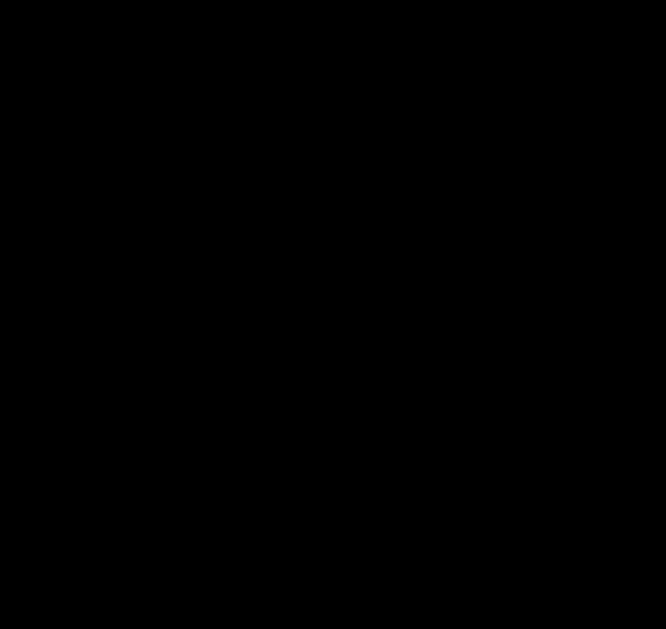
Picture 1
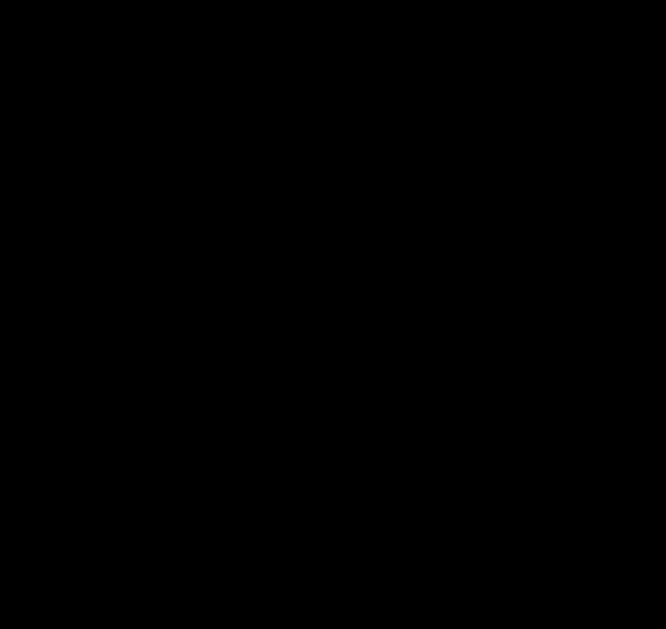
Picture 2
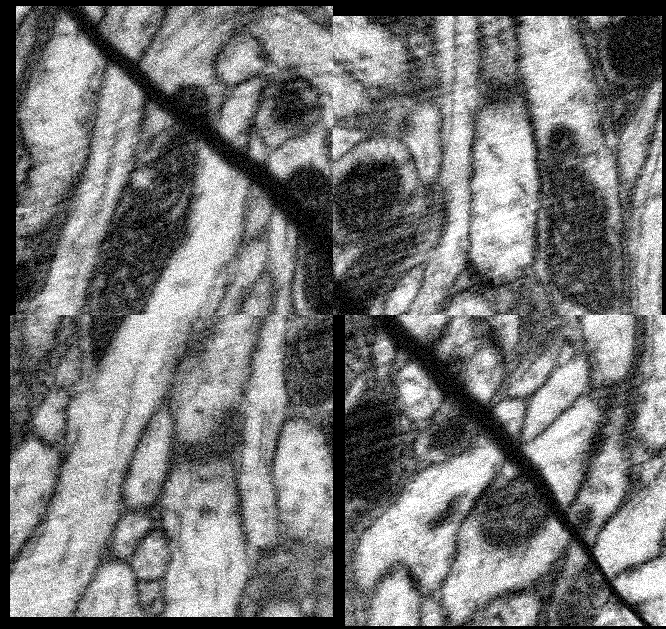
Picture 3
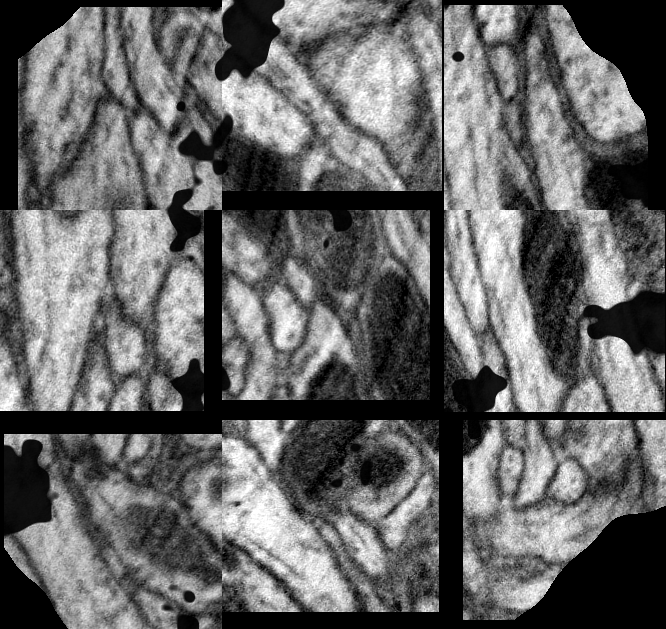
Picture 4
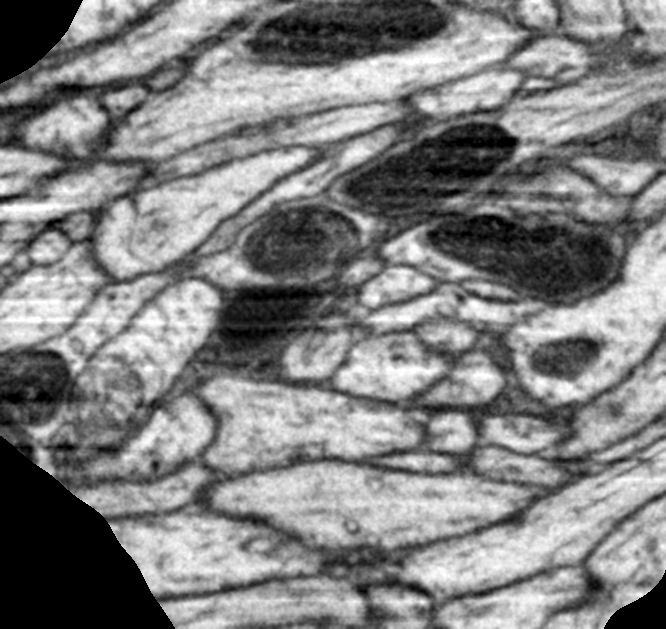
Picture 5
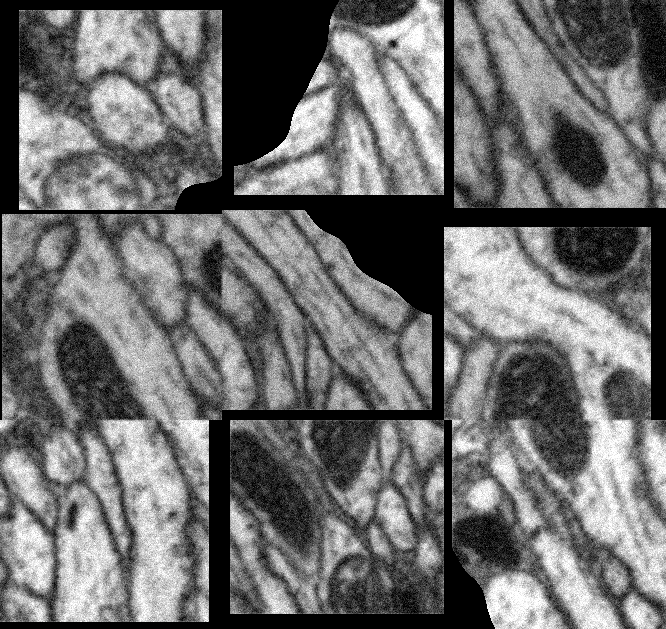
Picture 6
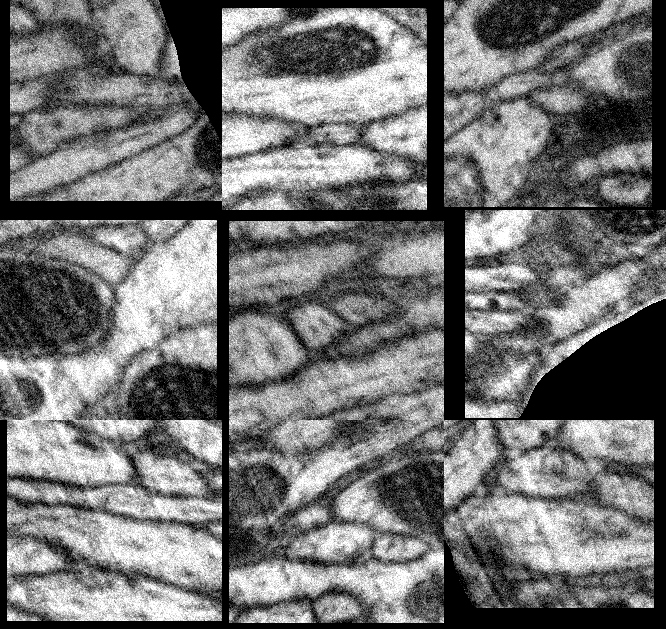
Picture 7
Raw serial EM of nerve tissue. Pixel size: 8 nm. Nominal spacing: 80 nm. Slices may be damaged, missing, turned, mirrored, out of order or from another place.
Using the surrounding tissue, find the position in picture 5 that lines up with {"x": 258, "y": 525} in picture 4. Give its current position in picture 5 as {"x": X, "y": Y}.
{"x": 630, "y": 313}

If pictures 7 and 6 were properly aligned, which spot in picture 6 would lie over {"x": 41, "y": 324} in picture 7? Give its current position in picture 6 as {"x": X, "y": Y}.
{"x": 549, "y": 393}

